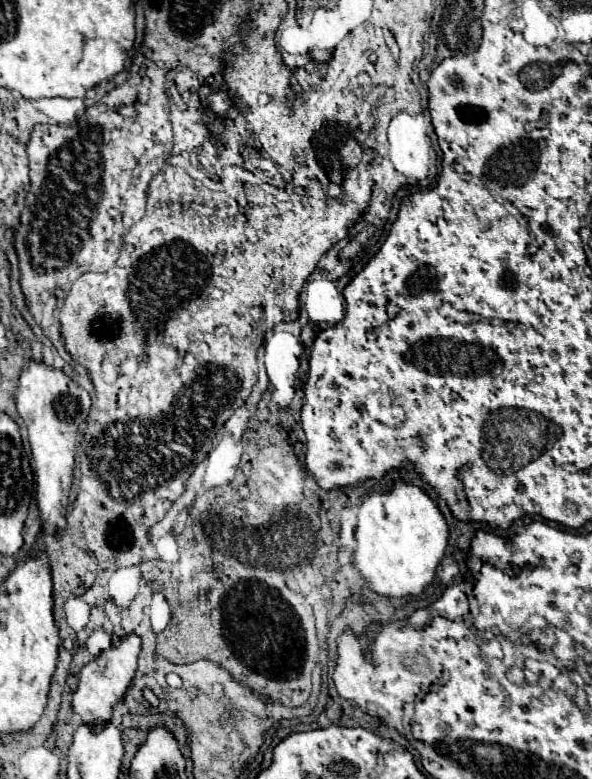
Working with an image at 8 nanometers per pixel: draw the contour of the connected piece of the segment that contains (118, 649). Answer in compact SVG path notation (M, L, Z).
M127 634L83 666L79 688L73 694L73 710L81 716L83 722L105 722L111 718L115 702L119 702L125 696L135 676L139 650L141 650L141 638L137 634Z

